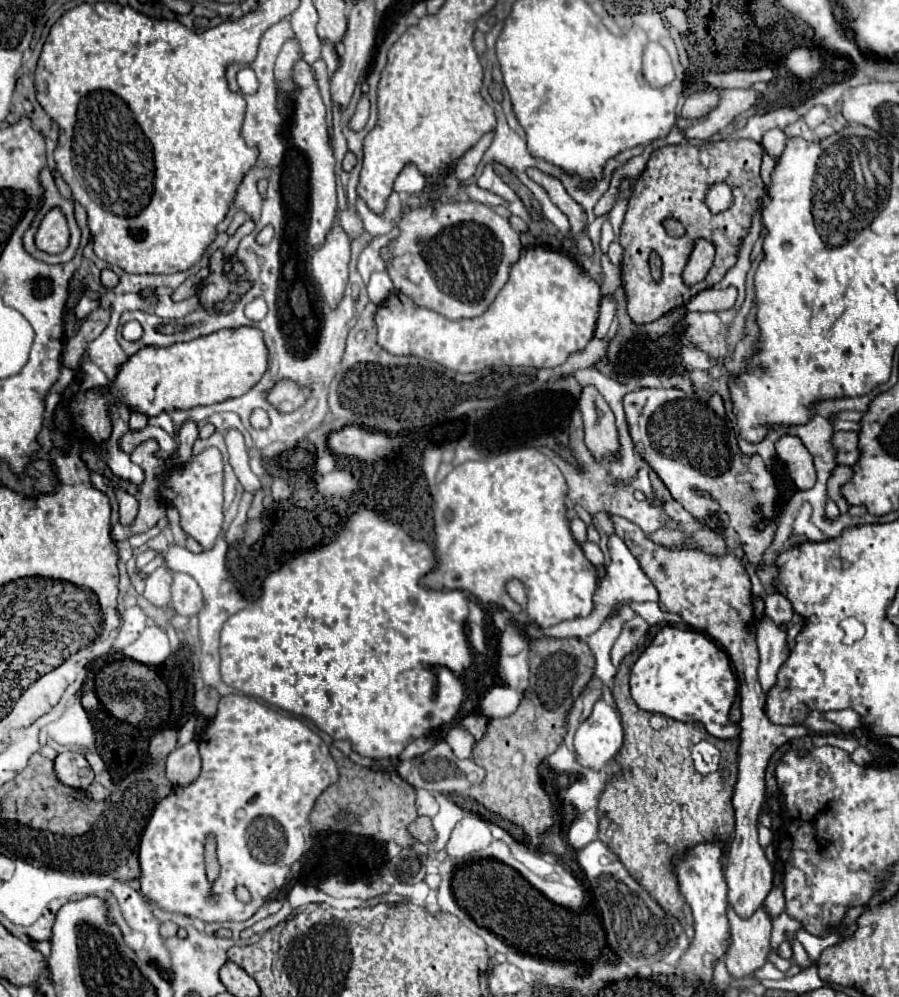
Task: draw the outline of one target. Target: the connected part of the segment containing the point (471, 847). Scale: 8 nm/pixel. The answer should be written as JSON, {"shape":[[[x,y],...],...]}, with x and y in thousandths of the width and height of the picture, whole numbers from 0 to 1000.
{"shape":[[[521,815],[503,834],[503,840],[496,848],[498,862],[509,862],[516,858],[523,858],[527,854],[534,854],[547,846],[545,838],[545,825],[534,821],[527,815]]]}

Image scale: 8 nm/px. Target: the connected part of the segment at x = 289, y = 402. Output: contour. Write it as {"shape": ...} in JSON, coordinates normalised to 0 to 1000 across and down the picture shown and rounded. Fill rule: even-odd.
{"shape":[[[314,382],[314,386],[307,386],[300,392],[300,404],[314,414],[323,414],[323,410],[331,410],[331,406],[336,406],[338,400],[340,394],[336,394],[331,386],[323,386],[323,382]]]}

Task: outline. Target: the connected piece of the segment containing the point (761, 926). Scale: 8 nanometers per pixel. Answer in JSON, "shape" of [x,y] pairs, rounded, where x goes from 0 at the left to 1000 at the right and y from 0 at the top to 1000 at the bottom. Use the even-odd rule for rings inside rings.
{"shape":[[[810,912],[814,946],[808,956],[808,970],[816,982],[839,978],[857,958],[857,920],[850,912],[843,912],[834,924],[825,924],[814,912]]]}

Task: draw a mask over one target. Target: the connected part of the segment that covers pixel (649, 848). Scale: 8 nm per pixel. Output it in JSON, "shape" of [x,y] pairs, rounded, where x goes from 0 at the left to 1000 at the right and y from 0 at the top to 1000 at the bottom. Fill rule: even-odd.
{"shape":[[[712,653],[701,655],[690,671],[687,677],[683,681],[683,701],[687,707],[687,713],[692,717],[692,727],[694,727],[694,749],[692,755],[685,759],[685,763],[692,767],[692,779],[683,781],[674,793],[667,799],[667,809],[665,809],[665,819],[667,819],[667,844],[672,844],[694,866],[694,870],[699,870],[699,876],[730,902],[730,906],[743,914],[747,920],[752,922],[761,922],[761,902],[759,896],[754,892],[754,882],[750,878],[750,862],[752,862],[752,852],[759,848],[765,850],[774,850],[776,846],[788,846],[788,844],[801,844],[805,848],[805,856],[810,852],[810,846],[814,842],[816,836],[816,809],[814,809],[814,795],[816,795],[816,787],[819,787],[819,779],[821,779],[821,749],[823,749],[823,741],[816,743],[803,743],[792,739],[781,725],[759,725],[759,723],[745,723],[743,731],[739,733],[727,733],[721,725],[723,715],[710,711],[710,707],[705,705],[705,701],[701,699],[701,687],[699,687],[699,679],[701,679],[701,669],[705,667],[705,663],[712,659]],[[776,743],[790,743],[794,745],[801,753],[803,753],[803,763],[796,775],[790,775],[785,779],[776,777],[772,773],[770,761],[768,761],[768,753]]]}

